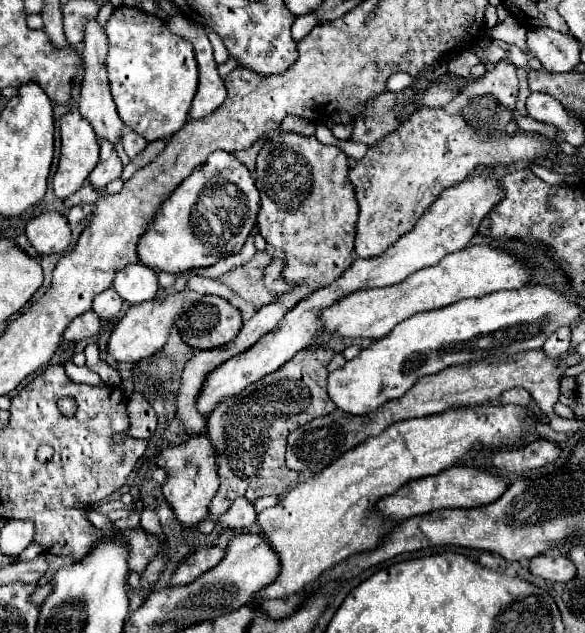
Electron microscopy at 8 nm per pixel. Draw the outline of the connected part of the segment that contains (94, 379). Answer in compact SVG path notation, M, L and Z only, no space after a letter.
M73 361L65 363L65 371L67 371L67 377L75 383L87 383L87 385L95 385L95 387L103 385L103 381L97 373L93 373L89 367L77 367Z

